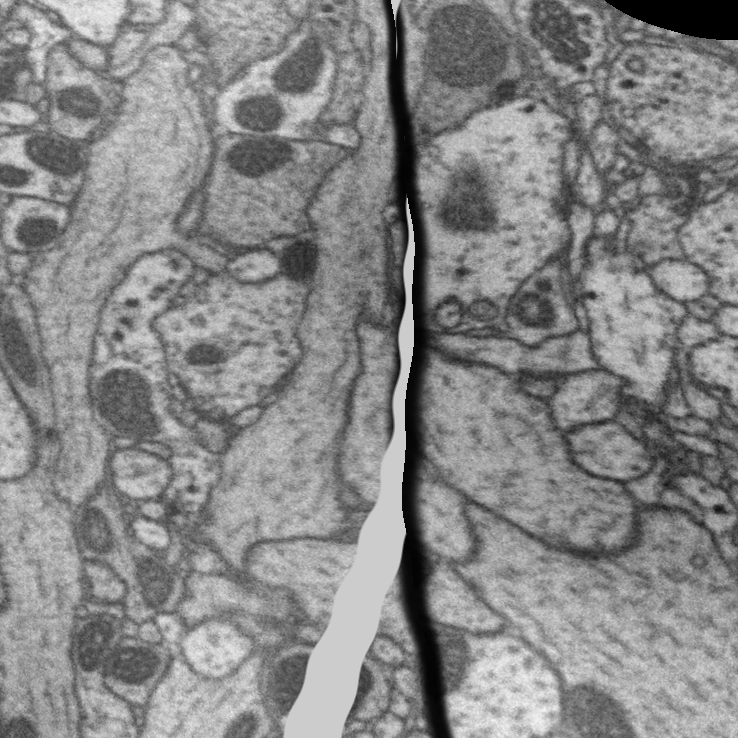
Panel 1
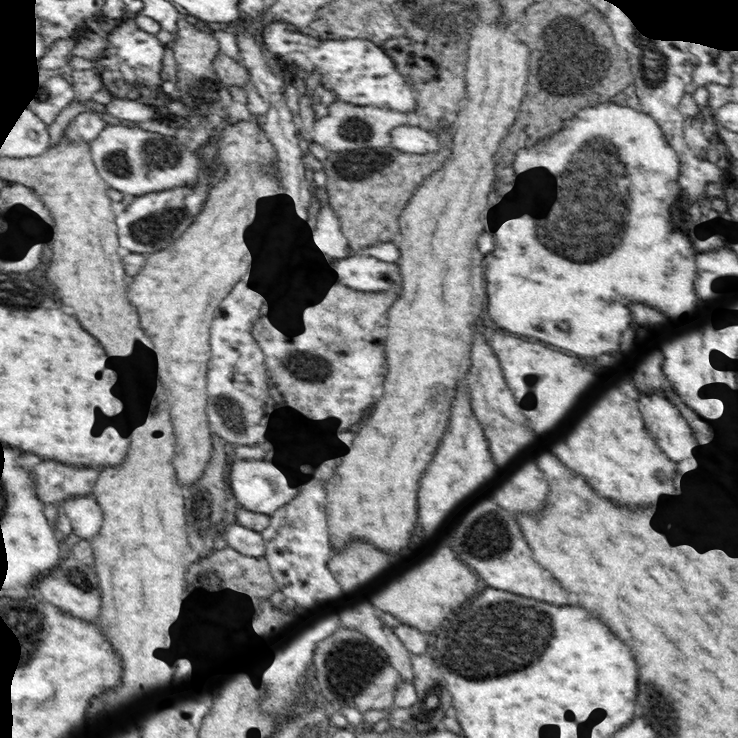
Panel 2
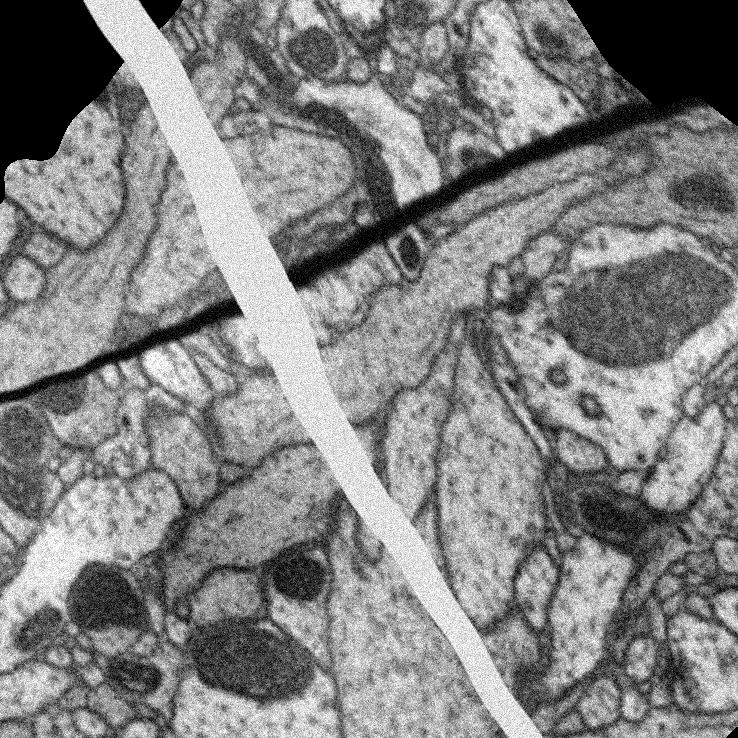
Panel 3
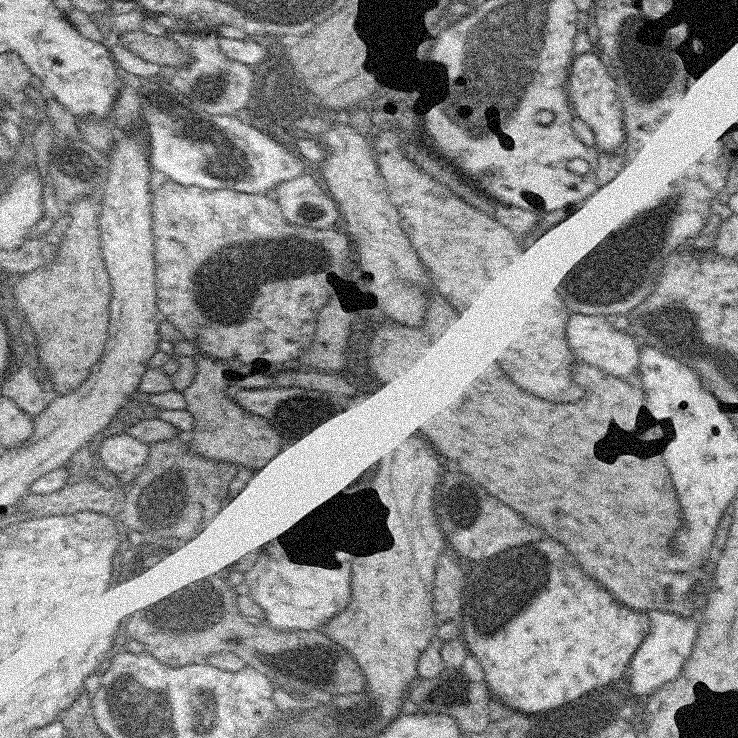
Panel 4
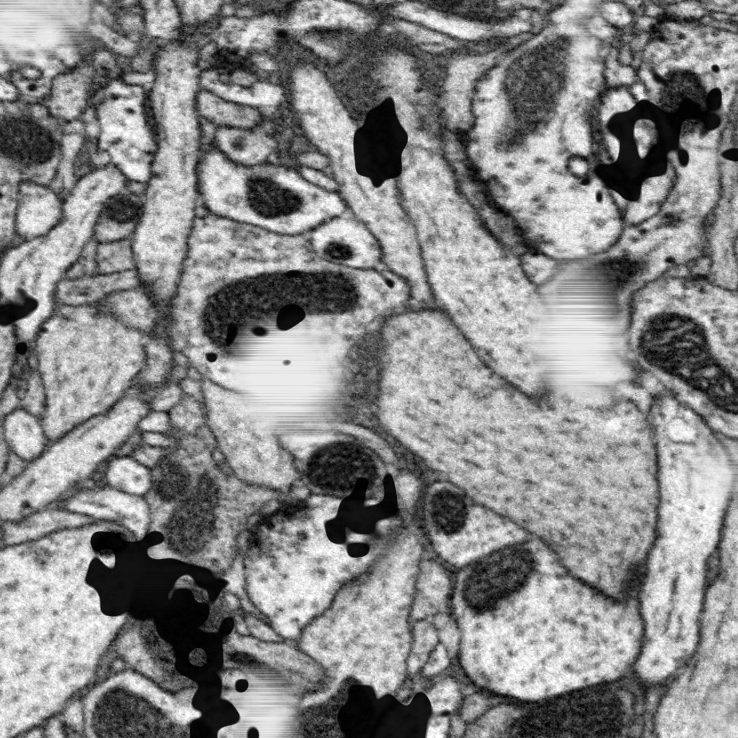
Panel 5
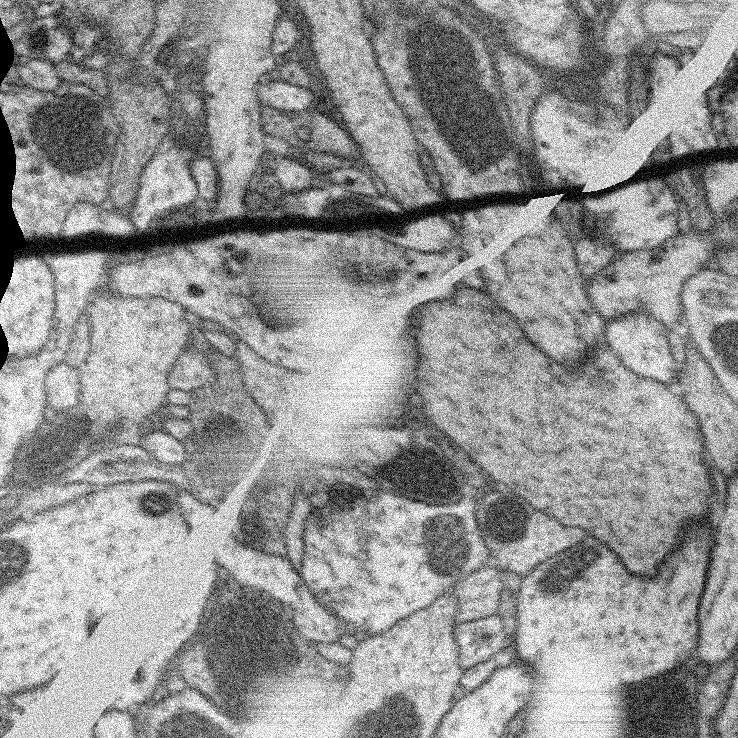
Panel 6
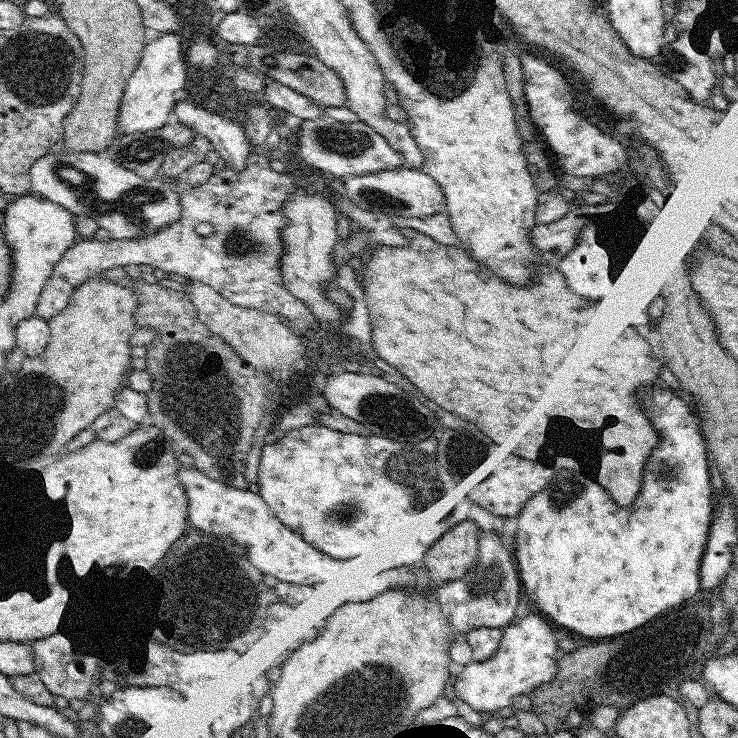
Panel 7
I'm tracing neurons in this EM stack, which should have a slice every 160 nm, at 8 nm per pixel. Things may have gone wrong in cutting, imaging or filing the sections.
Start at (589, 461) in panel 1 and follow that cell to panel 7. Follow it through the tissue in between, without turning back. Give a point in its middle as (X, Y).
(596, 266)

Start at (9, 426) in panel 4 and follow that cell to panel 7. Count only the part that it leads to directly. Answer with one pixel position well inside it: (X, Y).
(32, 334)

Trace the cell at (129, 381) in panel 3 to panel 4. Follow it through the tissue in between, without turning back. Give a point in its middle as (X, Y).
(150, 430)

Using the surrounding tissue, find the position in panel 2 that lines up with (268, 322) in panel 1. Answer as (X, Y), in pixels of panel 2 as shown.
(354, 337)

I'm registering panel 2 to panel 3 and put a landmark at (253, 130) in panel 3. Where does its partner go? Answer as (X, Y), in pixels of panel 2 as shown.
(146, 266)

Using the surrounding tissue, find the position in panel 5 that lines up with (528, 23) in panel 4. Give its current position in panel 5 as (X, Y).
(558, 67)

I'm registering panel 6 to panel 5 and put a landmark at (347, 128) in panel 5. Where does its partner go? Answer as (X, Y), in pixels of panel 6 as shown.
(397, 134)

